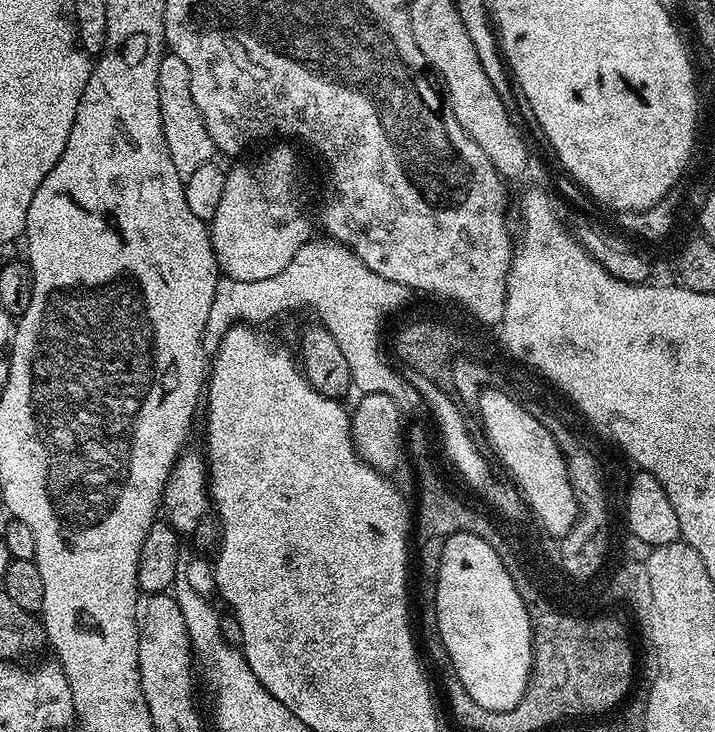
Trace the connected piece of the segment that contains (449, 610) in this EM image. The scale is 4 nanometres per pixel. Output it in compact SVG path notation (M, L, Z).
M455 533L443 541L444 549L441 547L438 552L438 567L434 581L434 587L436 587L436 605L434 605L436 630L444 644L444 656L452 663L451 671L462 682L462 686L466 686L466 694L470 694L470 698L474 698L474 702L478 702L478 706L486 706L486 710L510 710L514 706L518 706L519 699L522 698L532 673L531 622L527 616L526 606L522 604L522 599L515 589L515 582L503 564L503 555L498 551L497 545L495 543L492 545L492 543L491 539L484 539L478 534L470 533Z

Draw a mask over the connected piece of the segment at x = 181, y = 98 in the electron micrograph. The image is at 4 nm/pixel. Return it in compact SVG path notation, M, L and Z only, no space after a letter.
M165 54L160 60L158 98L166 150L170 150L174 170L181 178L187 178L190 174L194 174L194 170L198 170L198 166L207 164L213 159L216 147L202 122L202 114L198 114L194 106L194 98L190 98L190 70L186 70L186 62L182 62L182 58Z

